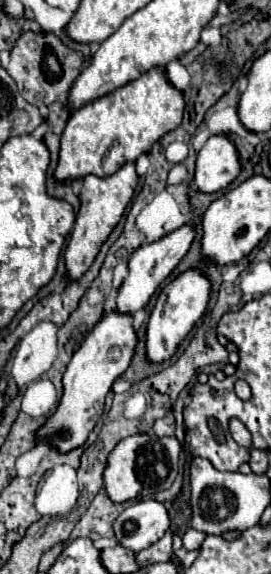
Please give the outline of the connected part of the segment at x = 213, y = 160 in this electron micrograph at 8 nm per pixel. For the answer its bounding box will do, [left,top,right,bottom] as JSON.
[193,135,239,193]

